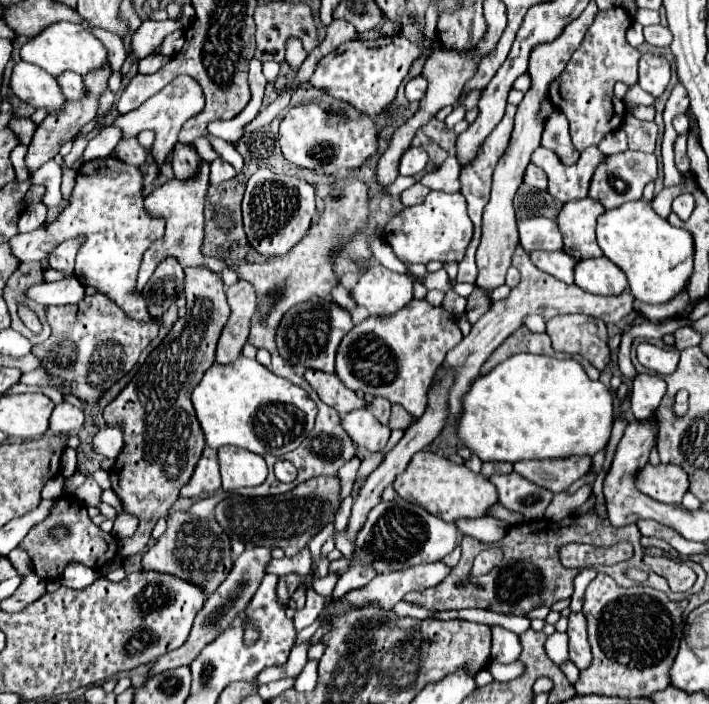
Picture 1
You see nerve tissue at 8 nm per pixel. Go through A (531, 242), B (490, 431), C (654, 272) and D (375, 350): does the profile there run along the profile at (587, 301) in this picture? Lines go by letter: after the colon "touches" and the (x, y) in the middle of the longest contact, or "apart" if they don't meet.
A: touches (524, 249)
B: touches (461, 398)
C: touches (631, 294)
D: touches (450, 349)

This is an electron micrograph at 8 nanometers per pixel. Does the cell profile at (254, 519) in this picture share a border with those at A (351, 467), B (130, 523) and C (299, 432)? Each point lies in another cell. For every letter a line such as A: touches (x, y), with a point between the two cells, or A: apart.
A: touches (339, 488)
B: apart
C: apart

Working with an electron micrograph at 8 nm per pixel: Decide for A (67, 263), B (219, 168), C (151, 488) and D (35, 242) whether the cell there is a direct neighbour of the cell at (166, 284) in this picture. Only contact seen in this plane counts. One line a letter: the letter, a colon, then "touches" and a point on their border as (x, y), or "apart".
A: apart
B: apart
C: touches (184, 282)
D: touches (147, 310)

